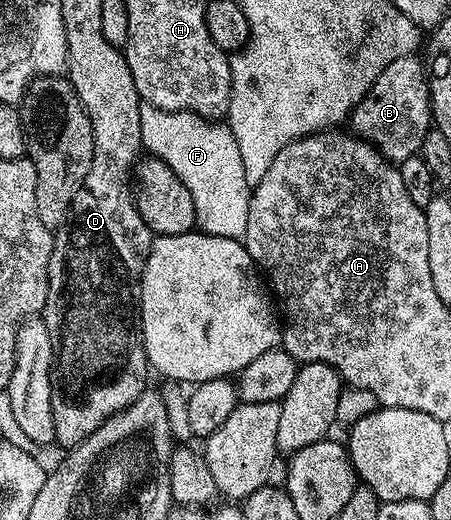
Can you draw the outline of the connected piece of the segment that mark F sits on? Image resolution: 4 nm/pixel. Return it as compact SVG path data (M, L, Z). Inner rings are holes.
M140 102L140 133L143 148L153 158L162 159L172 169L172 173L180 177L188 193L192 193L197 226L207 235L245 240L252 185L244 177L244 161L240 161L240 148L236 145L236 137L230 132L229 126L202 119L191 111L161 111L151 103Z

